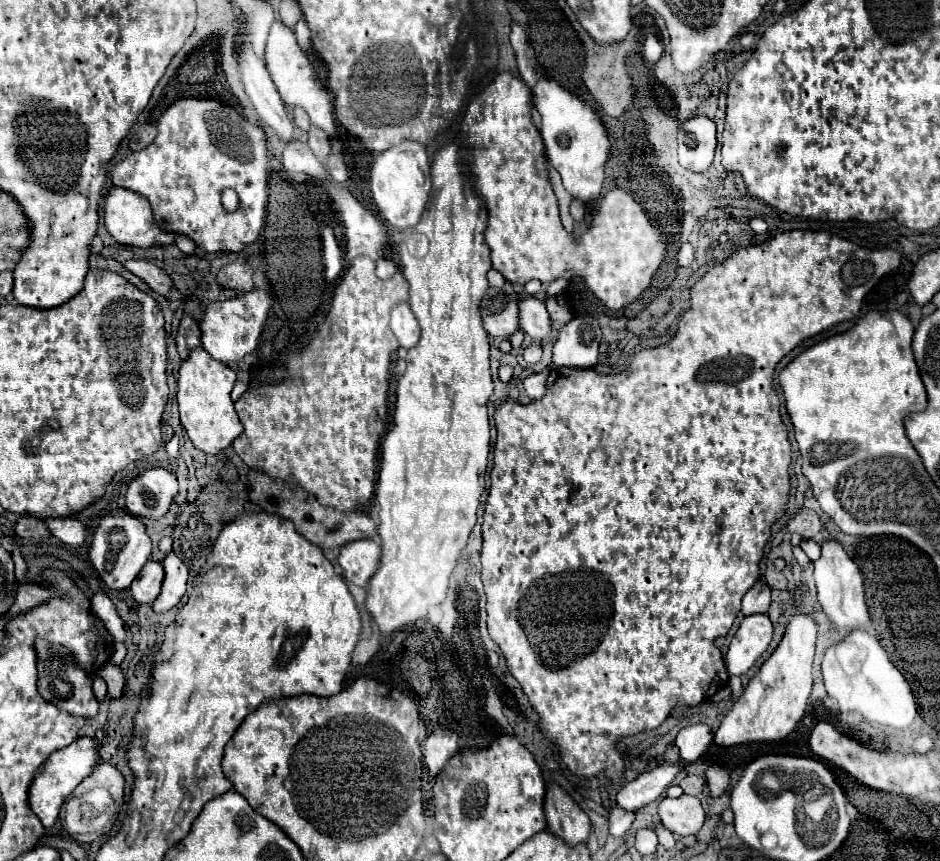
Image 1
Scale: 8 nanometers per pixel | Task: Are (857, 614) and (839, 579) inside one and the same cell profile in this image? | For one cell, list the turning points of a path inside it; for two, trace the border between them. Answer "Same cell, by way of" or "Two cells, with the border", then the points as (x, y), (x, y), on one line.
Same cell, by way of (847, 595)

